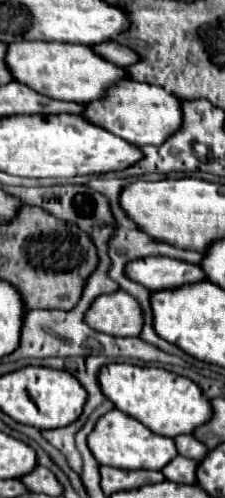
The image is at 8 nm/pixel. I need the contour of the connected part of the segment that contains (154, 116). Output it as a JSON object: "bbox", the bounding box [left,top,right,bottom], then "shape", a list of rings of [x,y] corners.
{"bbox":[80,78,180,146],"shape":[[[124,78],[110,84],[104,90],[104,96],[96,98],[96,102],[86,102],[86,110],[80,116],[134,146],[160,146],[180,126],[180,100],[158,86]]]}

